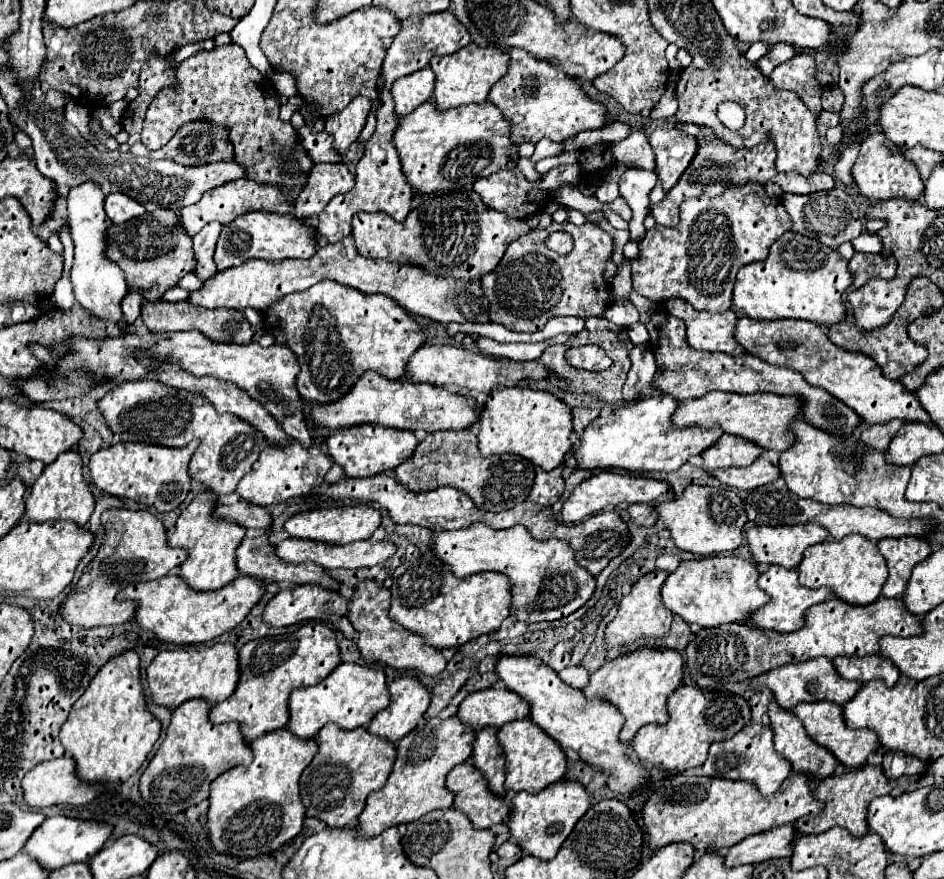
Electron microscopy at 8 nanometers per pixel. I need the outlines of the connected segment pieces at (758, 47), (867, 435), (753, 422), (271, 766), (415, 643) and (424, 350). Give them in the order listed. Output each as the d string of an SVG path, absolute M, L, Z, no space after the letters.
M754 43L754 45L750 45L750 49L744 53L744 57L754 63L754 61L758 61L768 49L770 49L768 43Z
M888 421L884 425L868 425L864 427L862 435L860 435L860 443L870 447L870 449L878 449L878 451L886 451L888 443L892 441L892 437L896 435L896 431L904 425L904 421Z
M706 393L700 399L680 401L678 409L672 415L672 425L676 429L700 427L712 429L718 427L728 435L744 437L766 451L784 451L792 443L792 435L788 433L788 423L800 417L800 401L798 397L776 397L772 393L756 393L756 395L738 395L738 393Z
M278 729L254 739L250 749L254 761L248 767L236 767L216 777L210 785L208 797L212 847L218 853L240 859L272 853L302 831L304 805L300 801L298 781L304 767L316 755L316 743L312 739L290 735L288 729Z
M366 581L356 587L352 605L348 609L348 619L354 625L354 629L358 631L356 645L362 653L362 657L368 663L382 663L392 669L404 669L404 671L410 669L410 671L416 671L416 673L422 673L428 677L440 675L448 663L444 659L444 655L438 649L426 645L422 641L422 637L412 635L404 627L400 627L396 621L392 621L388 617L388 609L390 609L390 591L388 589L384 589L376 581Z
M422 345L408 361L406 365L406 375L408 381L414 383L428 383L428 385L436 385L436 387L444 387L448 391L480 391L480 393L488 393L492 389L504 387L506 383L516 383L524 377L532 377L532 379L546 379L548 371L546 365L540 365L540 361L496 361L484 353L478 351L466 351L454 345Z

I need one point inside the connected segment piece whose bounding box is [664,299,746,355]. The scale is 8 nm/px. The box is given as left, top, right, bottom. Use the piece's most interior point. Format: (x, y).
(706, 331)

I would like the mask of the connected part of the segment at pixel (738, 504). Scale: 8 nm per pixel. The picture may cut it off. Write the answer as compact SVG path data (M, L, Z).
M688 485L678 499L658 503L654 509L658 521L672 533L678 549L708 557L720 551L732 551L742 545L742 527L746 523L742 499L730 487L700 487Z

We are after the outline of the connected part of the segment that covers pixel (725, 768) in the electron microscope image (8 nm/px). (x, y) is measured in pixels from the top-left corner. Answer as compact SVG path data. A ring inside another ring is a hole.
M746 725L742 731L738 731L732 739L712 743L710 753L706 763L702 765L702 771L706 777L724 777L724 779L740 779L740 781L750 781L756 785L756 789L762 795L774 793L780 783L790 775L792 767L784 757L780 757L774 747L772 747L772 729L764 725Z

